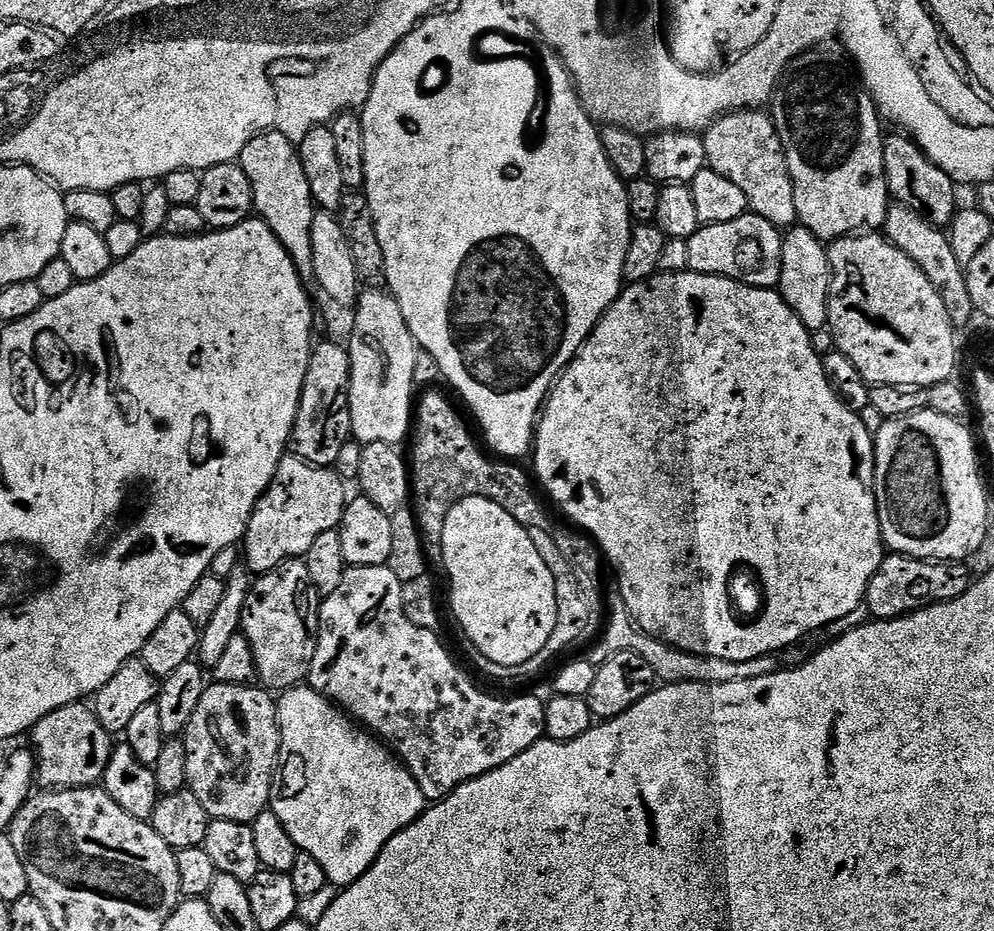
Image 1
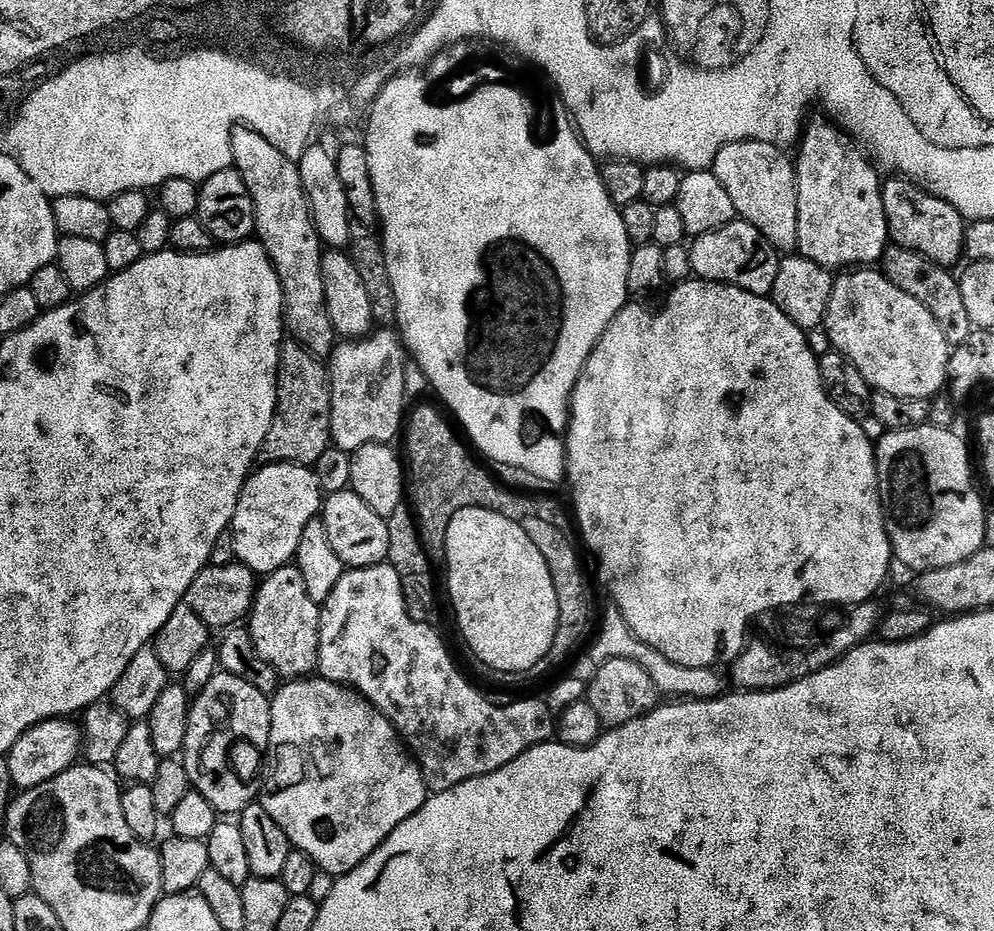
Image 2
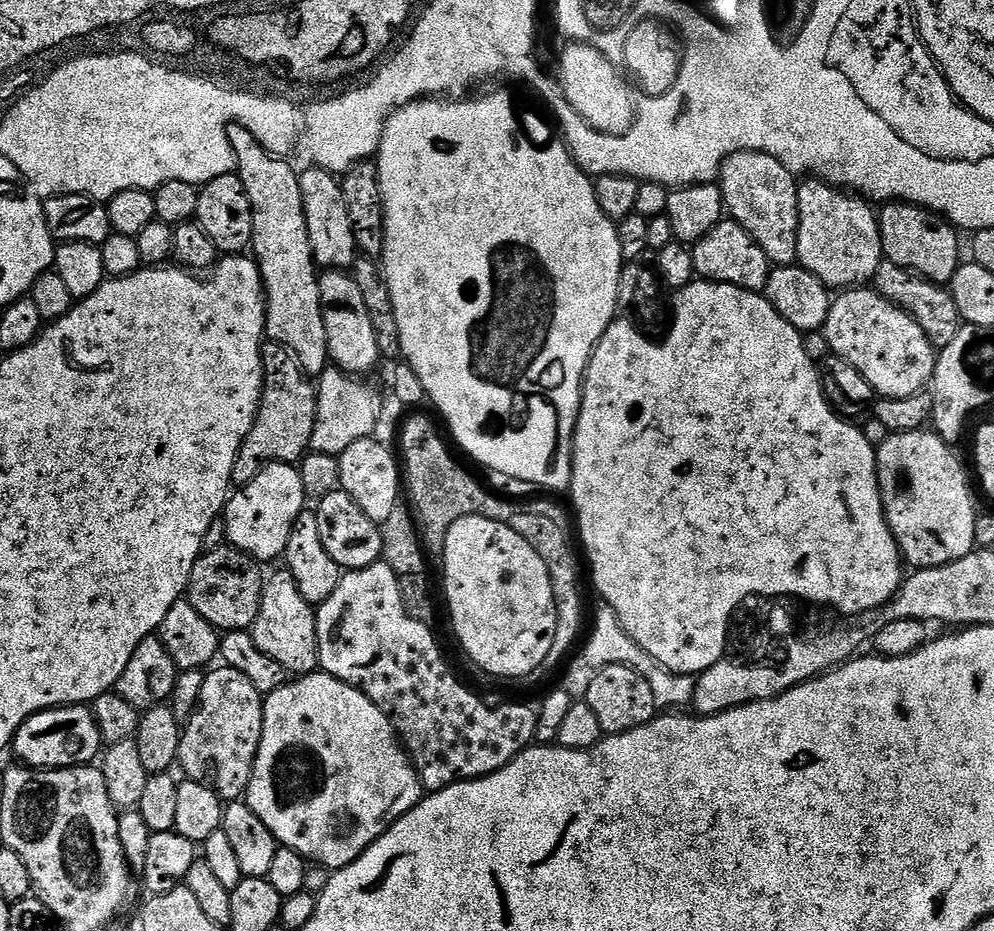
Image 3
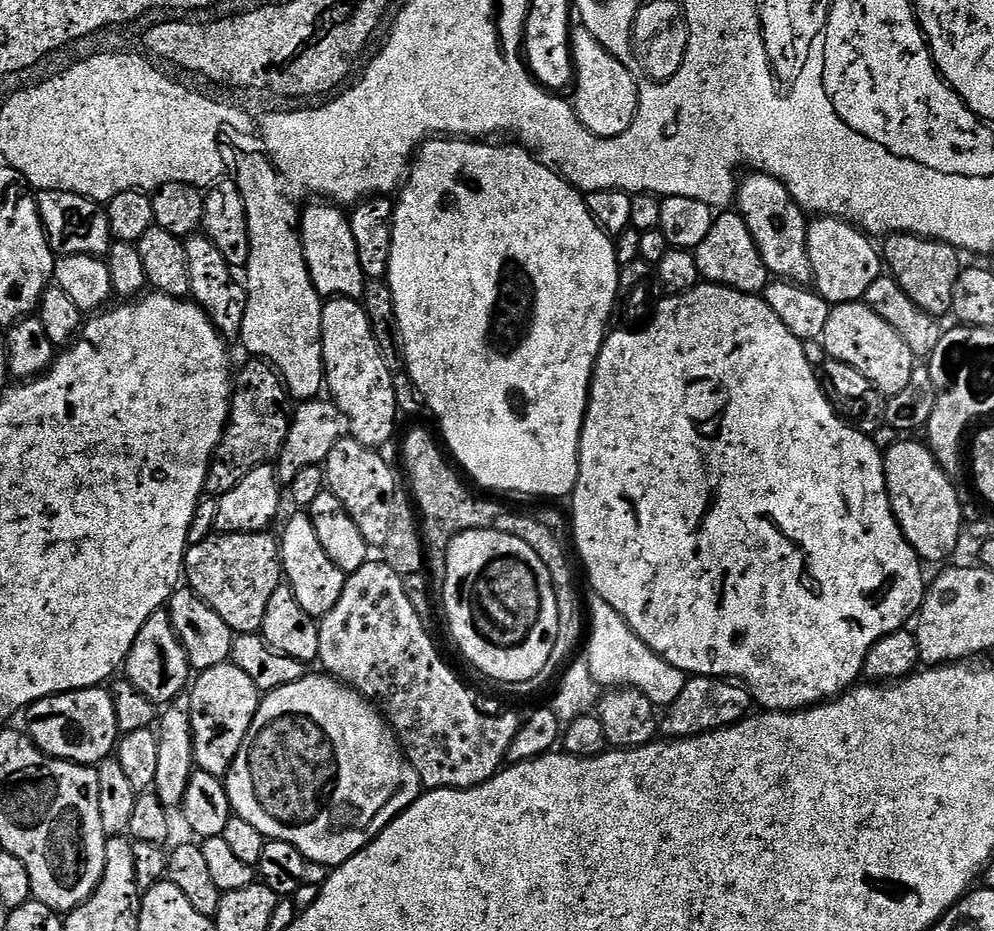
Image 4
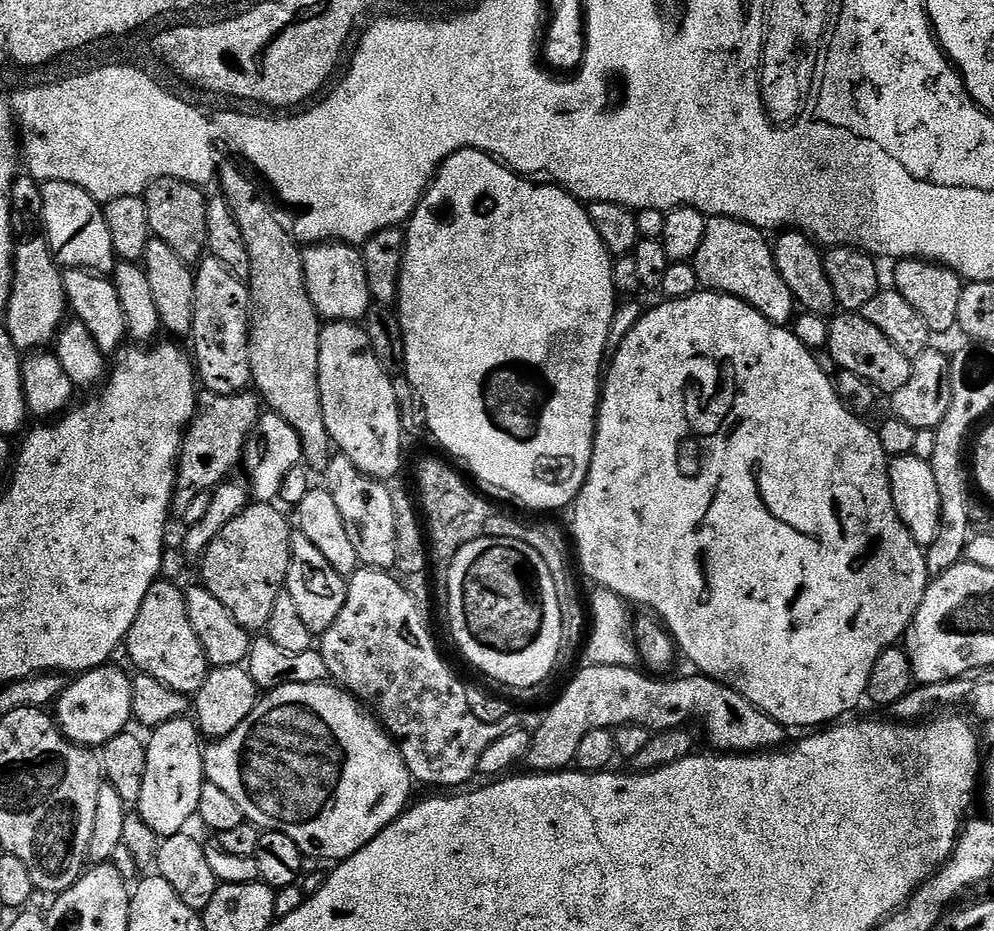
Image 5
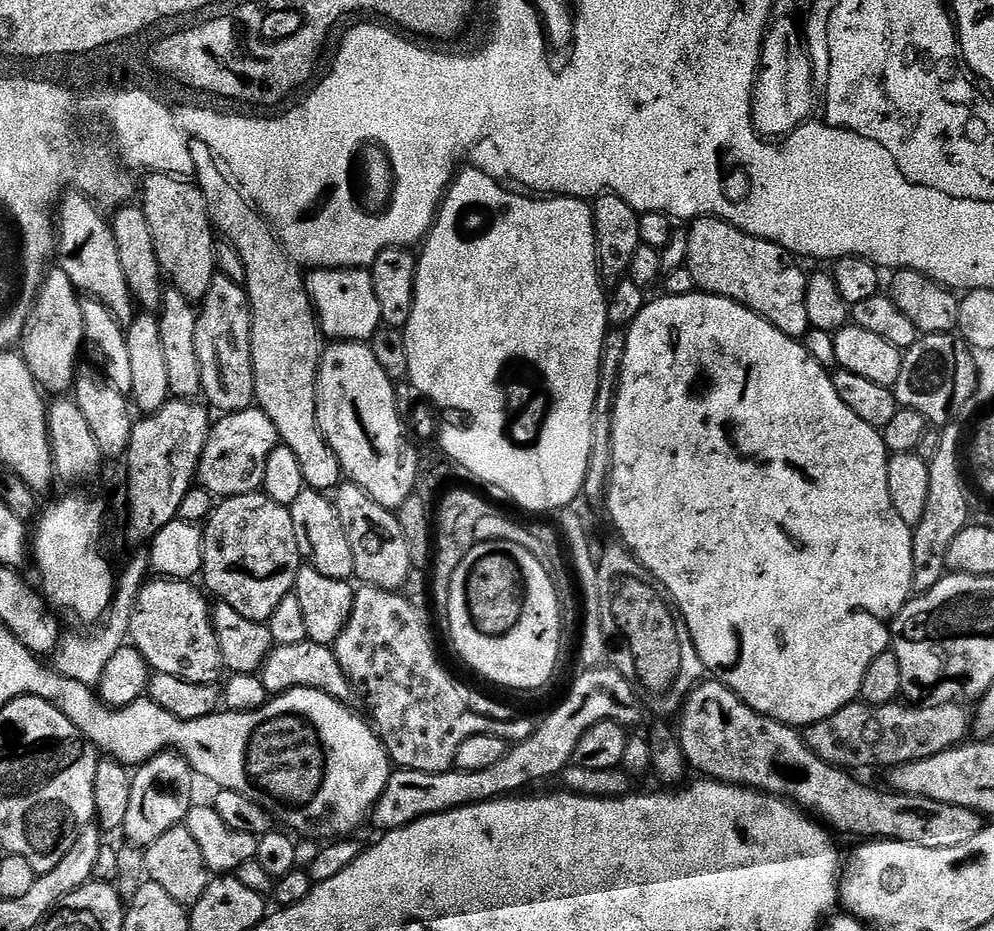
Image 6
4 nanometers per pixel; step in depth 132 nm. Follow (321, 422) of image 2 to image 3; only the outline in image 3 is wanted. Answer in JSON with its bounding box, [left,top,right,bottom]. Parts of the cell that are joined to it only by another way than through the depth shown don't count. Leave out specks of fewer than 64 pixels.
[232,343,316,485]

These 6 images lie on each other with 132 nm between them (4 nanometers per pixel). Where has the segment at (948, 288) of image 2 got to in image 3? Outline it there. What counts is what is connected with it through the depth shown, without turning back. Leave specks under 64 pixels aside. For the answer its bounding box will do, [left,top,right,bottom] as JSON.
[870,259,962,348]

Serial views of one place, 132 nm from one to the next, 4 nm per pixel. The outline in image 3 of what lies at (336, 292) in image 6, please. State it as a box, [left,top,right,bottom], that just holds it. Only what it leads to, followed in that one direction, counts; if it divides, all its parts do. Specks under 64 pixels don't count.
[299,168,358,270]

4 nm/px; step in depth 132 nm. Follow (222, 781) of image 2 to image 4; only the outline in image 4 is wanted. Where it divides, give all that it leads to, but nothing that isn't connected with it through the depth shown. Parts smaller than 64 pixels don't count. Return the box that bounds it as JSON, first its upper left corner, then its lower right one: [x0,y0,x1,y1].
[191,663,262,777]

